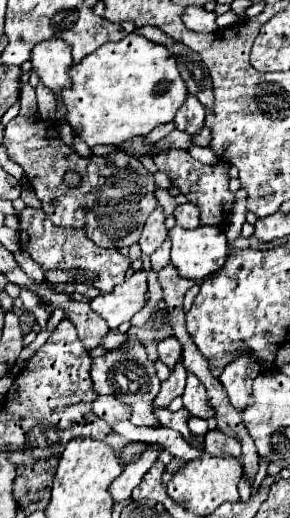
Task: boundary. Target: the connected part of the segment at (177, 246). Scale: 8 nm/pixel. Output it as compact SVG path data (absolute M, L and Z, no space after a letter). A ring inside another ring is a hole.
M174 226L168 230L168 238L172 242L172 264L180 278L202 280L226 262L228 242L218 226L198 226L194 230Z

